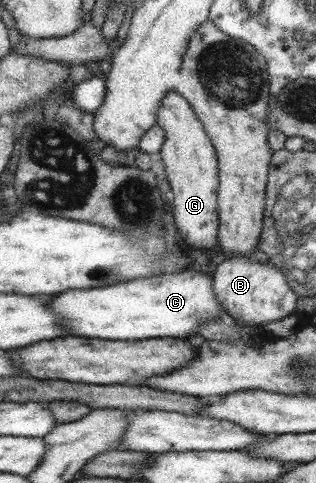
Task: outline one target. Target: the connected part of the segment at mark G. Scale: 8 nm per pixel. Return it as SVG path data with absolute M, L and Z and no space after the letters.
M175 91L167 92L160 99L159 106L156 107L156 125L162 129L164 133L164 142L160 148L160 158L165 166L165 178L172 190L172 216L174 216L174 224L178 228L178 236L187 246L198 249L200 251L208 250L217 244L218 239L218 158L214 153L214 148L211 146L211 140L208 140L206 130L203 129L203 124L195 116L195 111Z

